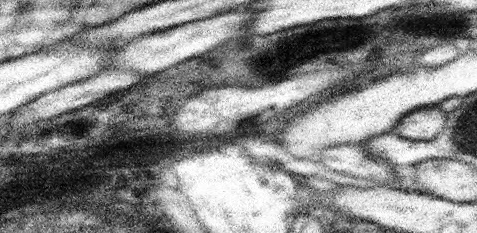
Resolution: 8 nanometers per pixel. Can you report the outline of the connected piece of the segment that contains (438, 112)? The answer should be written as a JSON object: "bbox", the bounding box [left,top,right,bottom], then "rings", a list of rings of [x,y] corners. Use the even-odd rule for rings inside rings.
{"bbox":[395,105,448,142],"rings":[[[439,105],[423,107],[401,118],[395,130],[401,138],[427,142],[441,134],[447,124],[447,118],[448,114],[443,112]]]}

